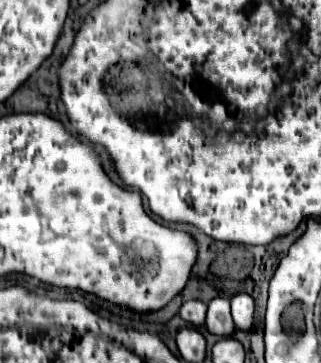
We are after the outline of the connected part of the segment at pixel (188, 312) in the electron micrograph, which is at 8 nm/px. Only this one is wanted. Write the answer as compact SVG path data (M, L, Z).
M186 301L180 309L180 317L192 325L204 325L206 321L206 305L202 301Z

